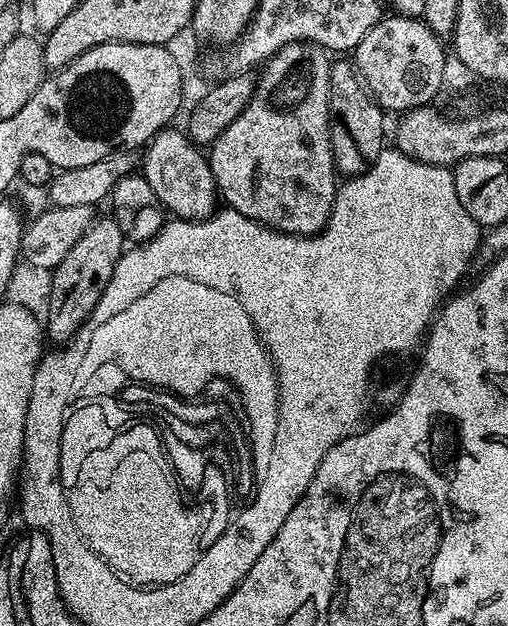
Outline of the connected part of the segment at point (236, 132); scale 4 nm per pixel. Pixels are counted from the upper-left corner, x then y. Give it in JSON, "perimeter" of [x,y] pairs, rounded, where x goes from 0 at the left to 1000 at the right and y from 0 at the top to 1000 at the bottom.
{"perimeter":[[[602,64],[573,67],[567,73],[549,78],[547,86],[524,101],[526,113],[508,126],[506,142],[494,163],[480,173],[470,185],[449,203],[441,204],[441,211],[411,240],[411,257],[415,260],[415,273],[423,283],[423,296],[429,308],[435,312],[453,334],[474,339],[474,345],[482,345],[490,351],[510,355],[518,361],[526,361],[533,367],[551,367],[555,374],[587,374],[591,377],[610,377],[626,374],[644,353],[652,350],[652,335],[659,329],[659,313],[663,308],[663,270],[659,264],[659,235],[656,232],[656,219],[652,220],[652,198],[656,204],[656,184],[652,176],[652,101],[646,81],[638,75]]]}

